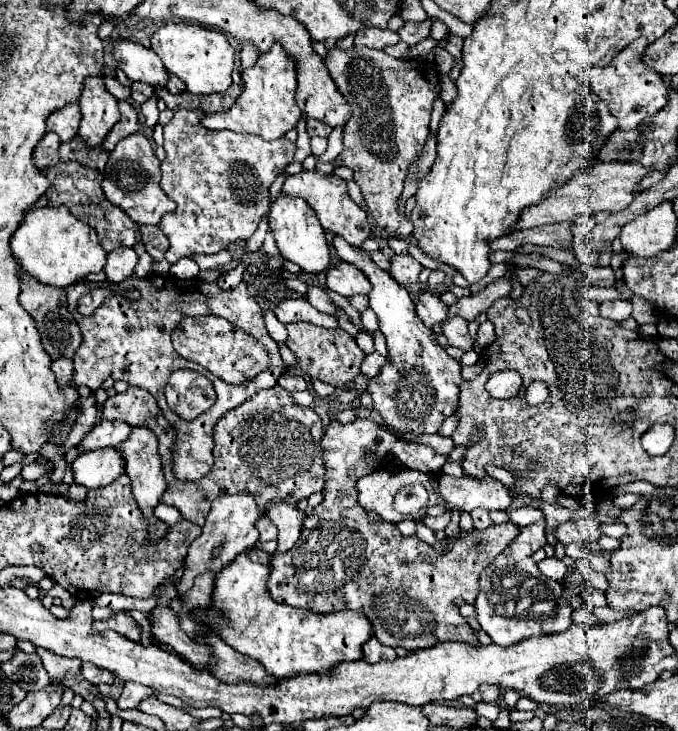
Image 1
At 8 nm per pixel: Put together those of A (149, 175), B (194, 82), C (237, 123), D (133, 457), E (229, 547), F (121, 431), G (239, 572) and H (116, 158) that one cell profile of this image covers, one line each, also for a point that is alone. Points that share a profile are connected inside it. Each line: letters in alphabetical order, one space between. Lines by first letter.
A H
B
C
D
E
F
G

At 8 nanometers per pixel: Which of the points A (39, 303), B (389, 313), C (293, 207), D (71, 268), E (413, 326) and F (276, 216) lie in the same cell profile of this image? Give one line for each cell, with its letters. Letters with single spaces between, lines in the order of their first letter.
A
B E
C F
D

